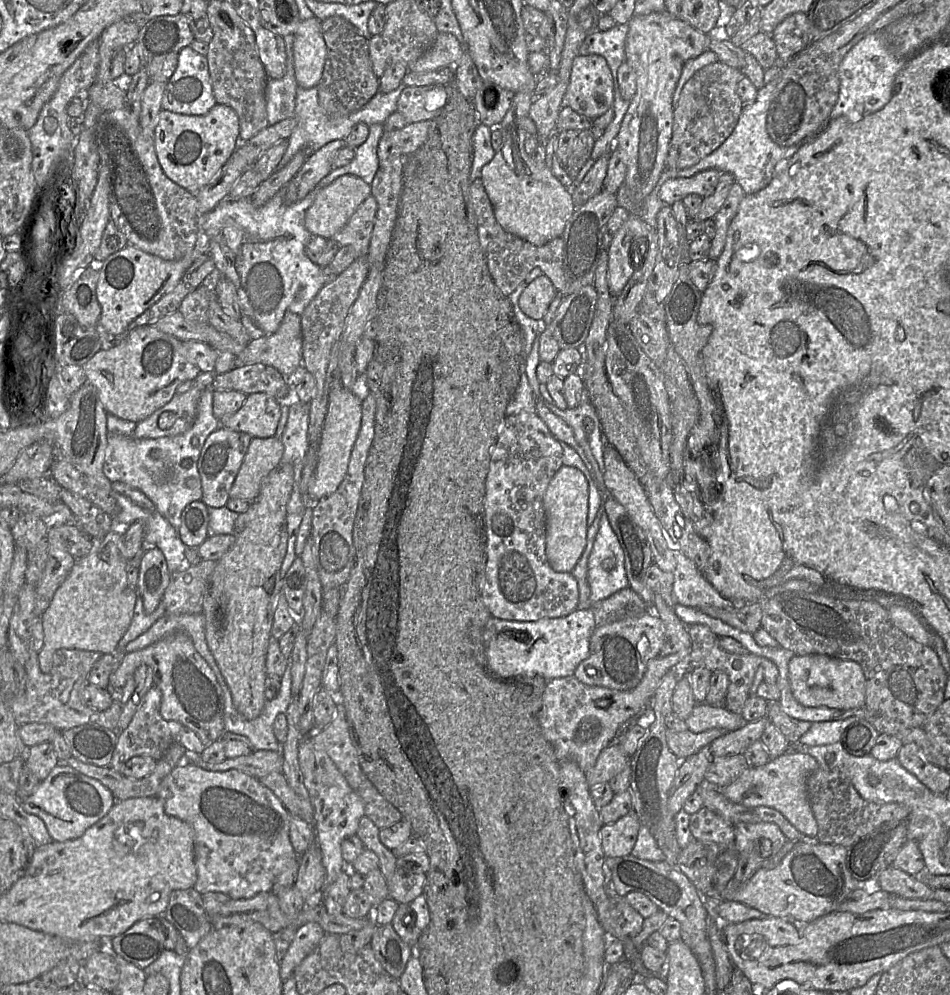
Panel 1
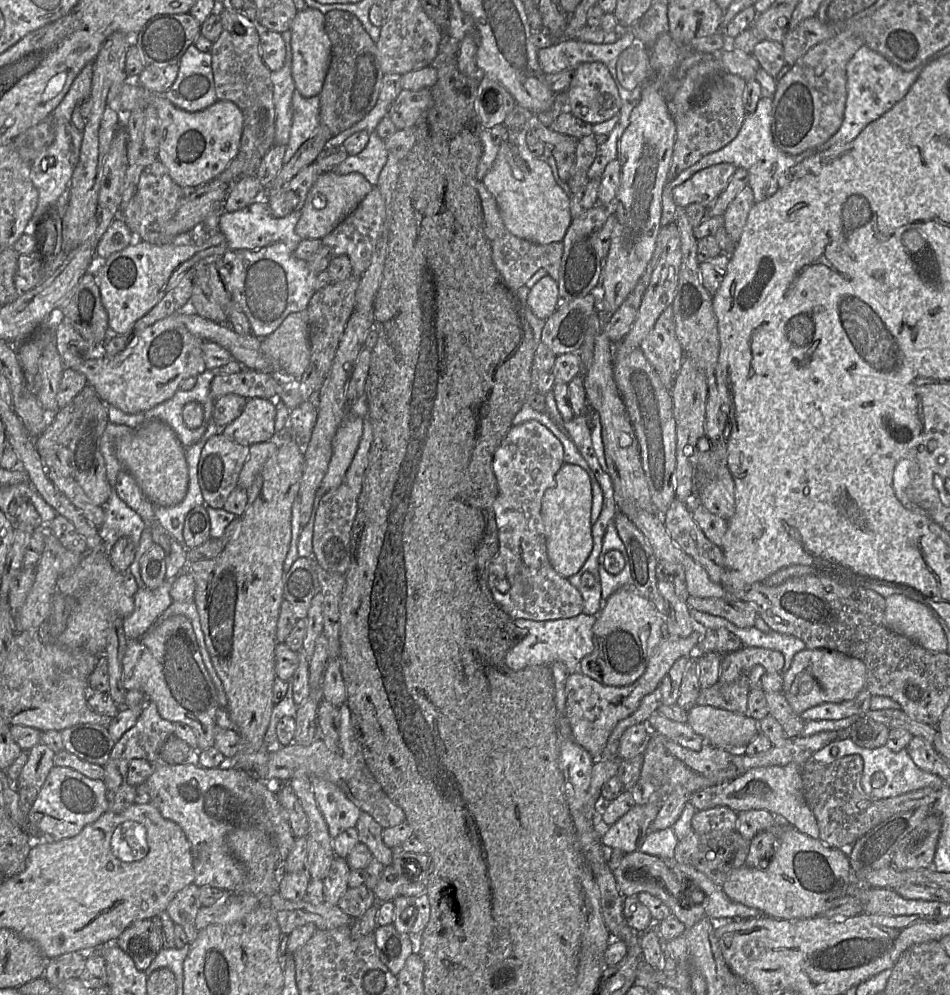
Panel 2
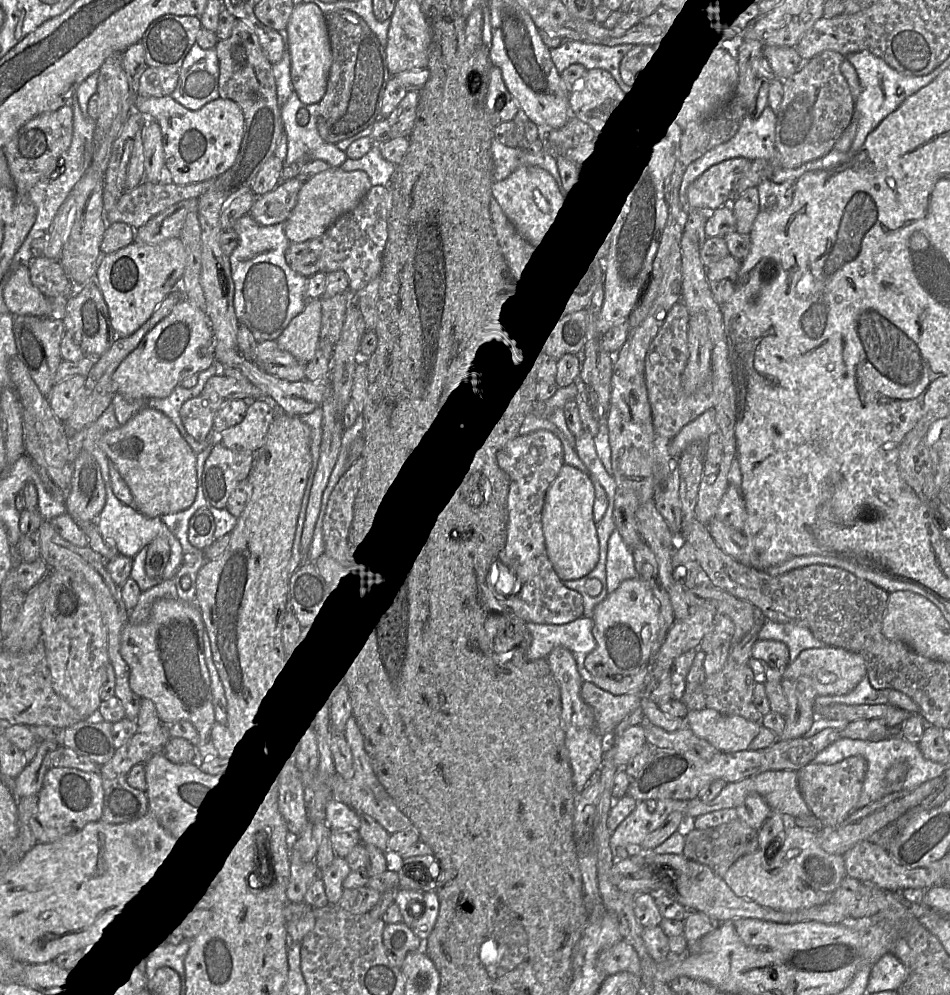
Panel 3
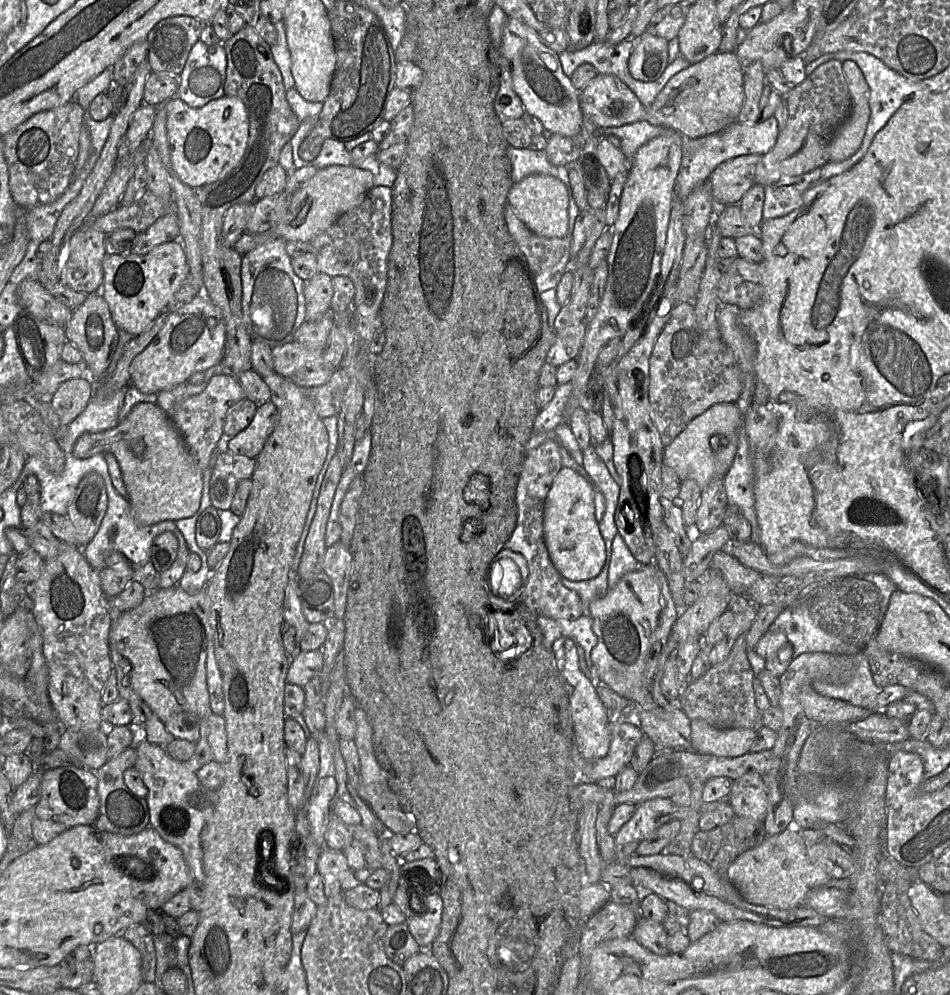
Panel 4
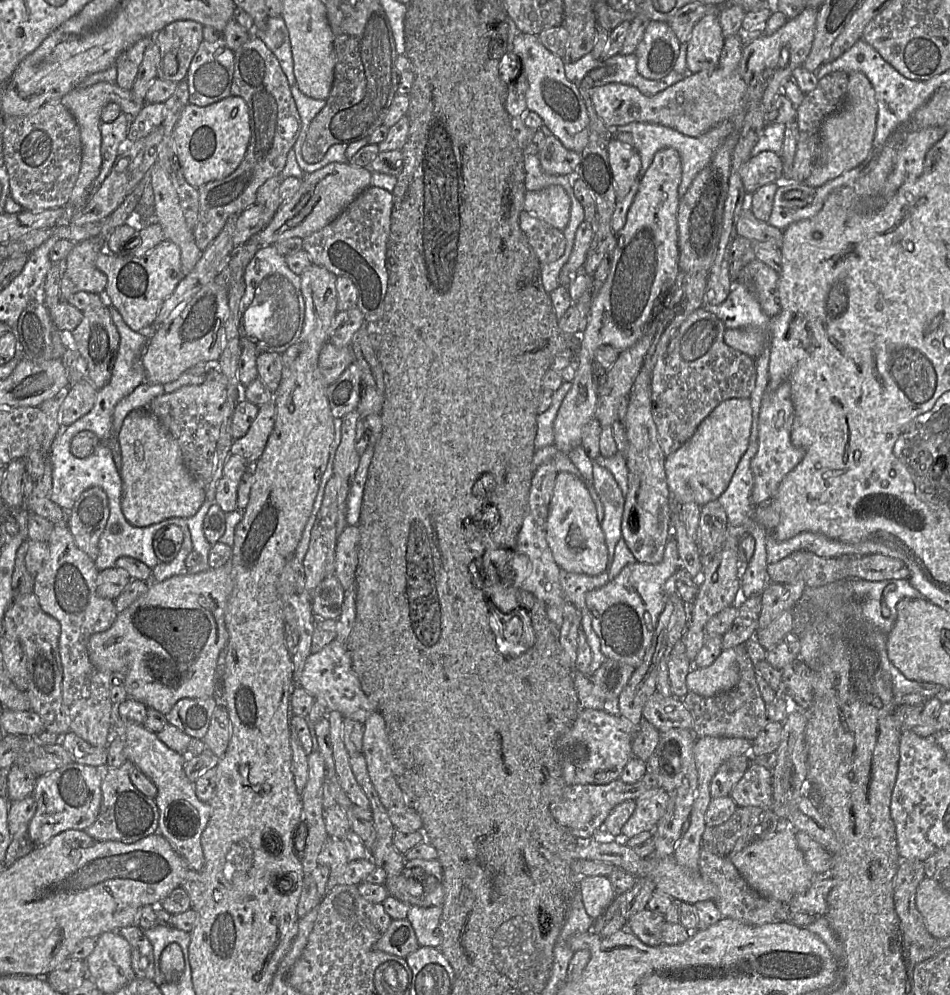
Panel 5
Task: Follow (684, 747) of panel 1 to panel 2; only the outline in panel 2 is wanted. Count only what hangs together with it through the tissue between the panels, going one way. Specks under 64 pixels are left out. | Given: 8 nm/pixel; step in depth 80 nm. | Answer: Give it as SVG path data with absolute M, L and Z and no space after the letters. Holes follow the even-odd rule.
M658 710L650 715L647 724L653 733L694 751L700 750L703 744L709 743L708 739L695 734L687 722L672 721L659 713Z

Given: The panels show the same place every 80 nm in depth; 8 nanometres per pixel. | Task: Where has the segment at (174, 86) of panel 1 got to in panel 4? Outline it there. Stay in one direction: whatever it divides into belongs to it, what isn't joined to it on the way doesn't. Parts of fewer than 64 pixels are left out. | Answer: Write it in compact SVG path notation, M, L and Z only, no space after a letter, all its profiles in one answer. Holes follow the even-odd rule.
M199 40L179 75L176 97L189 107L202 108L208 102L225 96L226 69L223 44L207 45Z

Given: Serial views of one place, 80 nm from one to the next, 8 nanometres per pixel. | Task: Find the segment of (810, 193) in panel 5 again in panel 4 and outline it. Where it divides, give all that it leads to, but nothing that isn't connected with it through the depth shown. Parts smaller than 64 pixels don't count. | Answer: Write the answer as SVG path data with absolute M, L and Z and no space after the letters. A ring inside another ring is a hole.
M797 183L764 186L764 219L783 217L801 207L804 192L816 183Z

